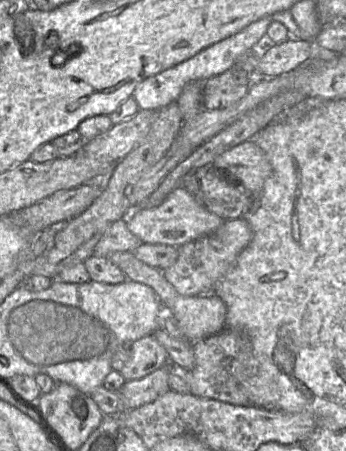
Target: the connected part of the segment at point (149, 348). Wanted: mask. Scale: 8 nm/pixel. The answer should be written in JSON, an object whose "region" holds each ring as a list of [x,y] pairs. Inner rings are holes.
{"region":[[[149,335],[131,343],[131,356],[120,373],[126,381],[137,380],[170,362],[165,348]]]}

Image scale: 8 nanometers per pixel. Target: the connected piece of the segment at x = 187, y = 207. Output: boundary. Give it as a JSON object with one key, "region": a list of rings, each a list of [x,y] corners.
{"region":[[[183,187],[174,189],[160,205],[153,208],[138,207],[122,220],[126,221],[128,229],[142,243],[176,247],[215,232],[225,221],[201,206]]]}

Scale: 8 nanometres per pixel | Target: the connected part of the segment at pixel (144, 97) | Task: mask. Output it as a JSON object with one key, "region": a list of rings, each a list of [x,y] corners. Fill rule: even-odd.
{"region":[[[290,10],[280,11],[272,16],[264,17],[245,27],[240,32],[223,39],[201,50],[188,60],[170,67],[154,76],[139,82],[132,94],[140,110],[158,110],[173,102],[177,102],[183,88],[190,82],[204,82],[210,77],[220,75],[237,66],[248,55],[254,52],[266,41],[266,32],[269,24],[274,21],[282,23],[293,38],[307,39],[292,17]]]}

